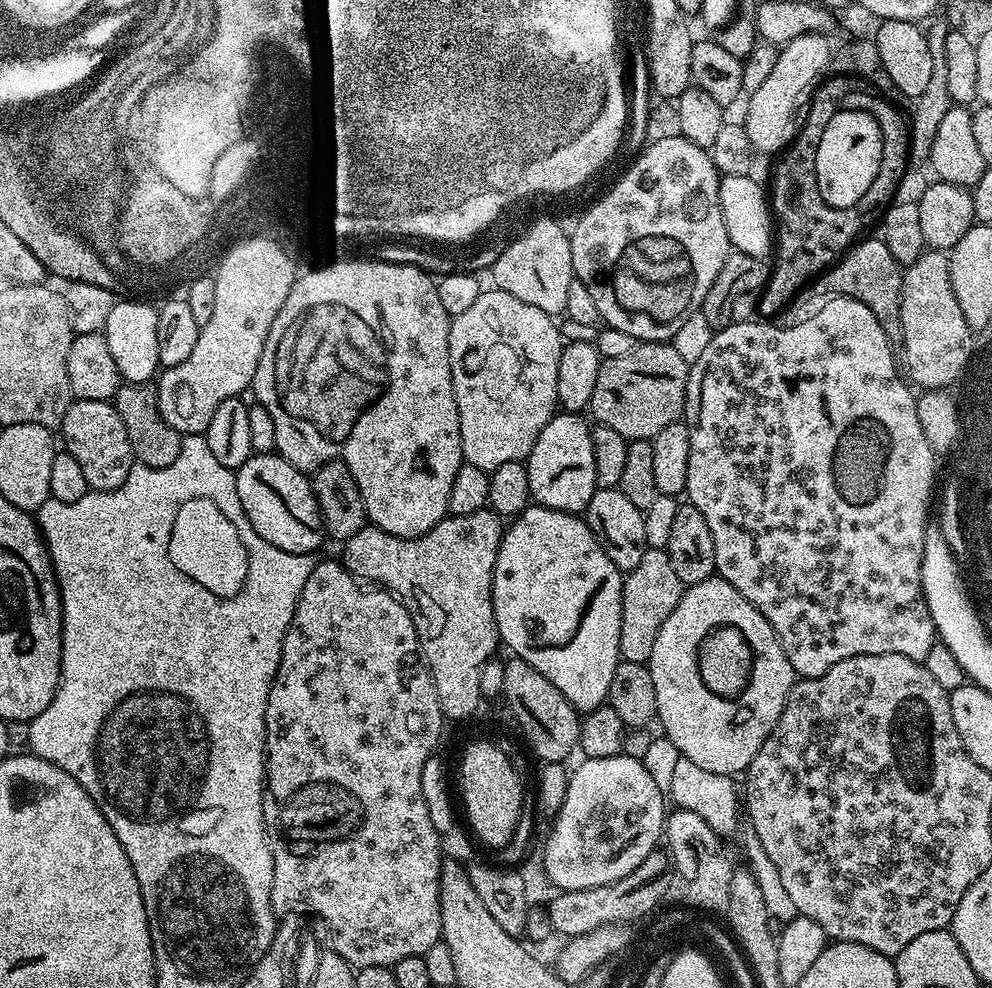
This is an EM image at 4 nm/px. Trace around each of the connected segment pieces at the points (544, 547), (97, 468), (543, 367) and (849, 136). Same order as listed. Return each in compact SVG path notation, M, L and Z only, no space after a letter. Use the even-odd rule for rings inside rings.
M533 503L505 527L504 537L500 543L498 558L494 566L494 574L492 575L492 605L494 606L494 618L500 631L503 647L505 649L508 647L512 656L520 656L526 662L530 662L530 666L534 666L534 670L538 670L538 674L550 678L550 682L554 682L554 686L558 686L558 690L562 690L562 694L581 714L593 712L595 708L599 708L601 704L607 701L610 678L614 678L614 670L620 665L623 589L624 576L620 568L614 566L614 562L610 562L606 550L602 550L602 546L594 538L588 523L577 513L550 510L549 508L543 508L541 504Z
M73 399L60 424L58 436L63 451L74 454L78 466L82 466L82 474L91 491L109 492L126 482L126 474L130 474L134 457L130 438L126 438L126 426L122 426L122 418L118 418L115 403L107 400Z
M481 291L471 307L450 320L450 366L464 458L489 474L502 462L527 461L538 434L542 434L542 426L557 415L558 358L565 345L557 321L538 306L529 306L514 294L491 291Z
M844 112L828 124L824 144L820 144L820 188L833 204L851 204L869 188L882 161L882 134L873 116L860 116L860 112Z

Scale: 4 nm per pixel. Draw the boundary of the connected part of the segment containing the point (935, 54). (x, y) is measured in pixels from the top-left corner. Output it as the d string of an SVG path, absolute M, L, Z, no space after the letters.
M944 22L942 24L931 24L927 25L926 35L930 46L930 58L934 58L934 67L932 67L930 82L926 86L926 90L922 90L922 94L915 97L916 109L913 110L912 114L910 113L911 144L908 152L908 168L902 174L894 191L895 199L902 202L920 200L922 194L926 194L926 190L930 190L930 186L936 180L930 162L930 146L934 146L934 134L938 134L938 125L941 124L946 110L950 110L954 106L950 98L950 90L946 90L946 58L944 57L946 34L950 28Z

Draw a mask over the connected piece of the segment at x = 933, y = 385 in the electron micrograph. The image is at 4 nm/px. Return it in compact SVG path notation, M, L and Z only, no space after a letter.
M926 250L914 263L903 269L904 281L902 282L902 294L900 295L900 317L902 318L902 334L904 342L904 360L902 356L902 368L907 379L920 390L948 390L956 379L963 377L968 372L972 354L972 336L974 330L966 322L962 315L962 309L958 306L958 298L954 298L954 286L950 286L950 270L948 269L948 257L940 250Z

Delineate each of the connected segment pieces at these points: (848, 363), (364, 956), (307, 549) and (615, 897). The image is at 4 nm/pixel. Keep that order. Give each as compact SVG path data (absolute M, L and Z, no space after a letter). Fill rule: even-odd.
M834 296L825 299L821 304L824 305L813 316L805 315L797 324L789 328L785 328L779 322L761 322L759 319L753 318L741 324L733 322L724 328L713 331L710 346L706 346L705 352L698 357L698 362L694 362L689 367L688 381L686 382L686 402L684 403L684 415L682 417L682 423L690 430L690 466L686 474L686 500L687 503L694 505L698 510L698 514L702 514L702 518L706 518L706 526L710 526L710 538L714 538L716 572L726 582L730 582L730 586L734 586L734 590L738 590L738 594L742 594L742 598L746 598L746 602L750 602L750 606L754 606L758 610L758 614L762 614L762 618L766 618L766 622L770 622L770 626L779 638L780 645L790 662L790 666L796 671L797 677L800 678L821 676L826 674L826 670L830 670L830 666L838 666L838 662L842 662L846 658L865 656L866 654L902 654L906 658L922 662L926 658L926 654L930 654L930 646L938 643L936 624L932 621L932 615L928 609L928 603L924 597L924 587L922 586L924 531L930 522L928 503L932 500L932 483L936 480L937 453L933 452L930 442L926 442L926 434L922 434L922 426L918 423L916 396L913 389L905 383L898 371L897 357L896 360L892 357L894 345L886 338L886 330L882 330L878 318L874 318L874 313L865 304L849 296Z
M321 559L314 566L310 578L306 578L306 586L302 586L294 618L290 618L290 626L282 642L280 665L270 686L270 698L266 702L264 831L268 834L268 845L272 851L272 910L277 917L301 910L321 916L325 926L332 931L331 947L356 970L370 966L391 968L392 965L402 962L402 958L424 957L430 946L439 944L442 940L442 836L434 830L434 822L430 822L430 813L426 810L426 798L422 798L422 766L426 766L429 756L437 751L436 743L440 740L440 731L446 725L446 717L440 708L428 666L419 651L420 639L416 637L414 622L404 605L391 592L376 586L365 586L339 559Z
M261 452L254 454L248 461L235 469L238 486L238 502L250 518L250 526L258 530L270 546L286 550L290 554L312 554L323 540L326 540L322 514L314 498L312 481L299 468L278 454Z
M657 850L650 853L639 866L630 870L630 874L626 874L626 878L618 882L606 886L594 886L590 890L557 891L556 897L546 904L553 933L557 937L571 938L578 934L590 934L590 930L598 930L602 926L611 924L628 926L631 925L631 920L640 920L648 915L651 917L665 899L665 885L668 885L670 880L666 874L669 868L669 853Z

